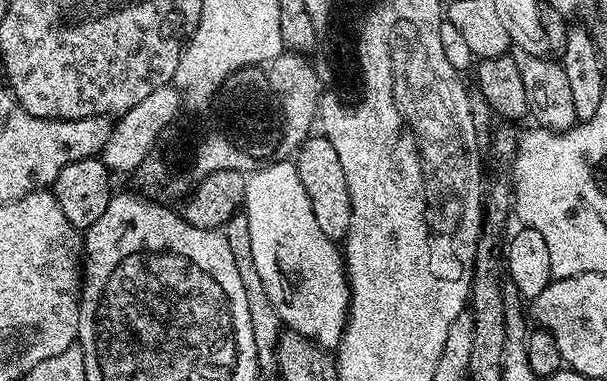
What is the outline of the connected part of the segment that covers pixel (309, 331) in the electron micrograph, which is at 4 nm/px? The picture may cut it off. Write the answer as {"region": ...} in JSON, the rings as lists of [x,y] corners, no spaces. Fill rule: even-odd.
{"region":[[[268,161],[246,175],[247,187],[242,205],[249,220],[249,240],[253,244],[253,264],[261,275],[261,284],[277,308],[280,323],[287,330],[295,330],[301,336],[313,340],[324,348],[338,347],[347,327],[347,309],[351,307],[351,289],[347,286],[347,268],[344,255],[337,247],[336,239],[325,236],[313,216],[313,204],[305,196],[305,184],[297,176],[294,161]]]}

